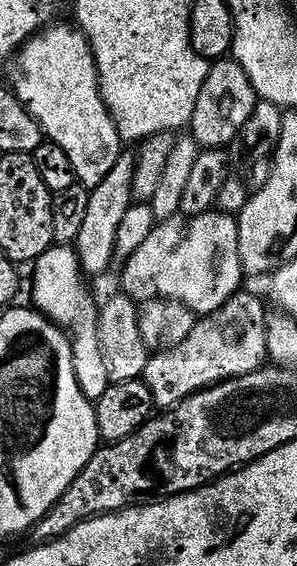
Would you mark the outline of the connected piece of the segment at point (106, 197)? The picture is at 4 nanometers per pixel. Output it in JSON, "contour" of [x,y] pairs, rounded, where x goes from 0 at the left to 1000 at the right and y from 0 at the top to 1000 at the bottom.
{"contour":[[[414,269],[391,295],[300,343],[306,348],[290,366],[283,387],[269,390],[266,412],[256,419],[266,465],[276,466],[279,484],[293,491],[343,488],[367,475],[374,461],[384,461],[391,412],[401,408],[418,378],[451,359],[441,334],[455,309],[455,284],[458,277],[448,269]]]}

